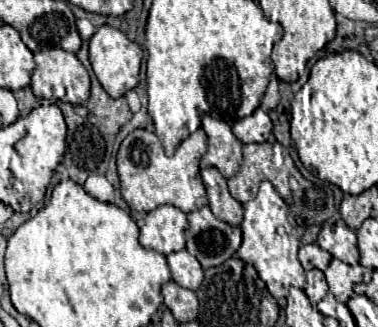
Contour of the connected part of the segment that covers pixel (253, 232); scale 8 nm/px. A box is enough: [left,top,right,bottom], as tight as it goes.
[237,181,305,299]

